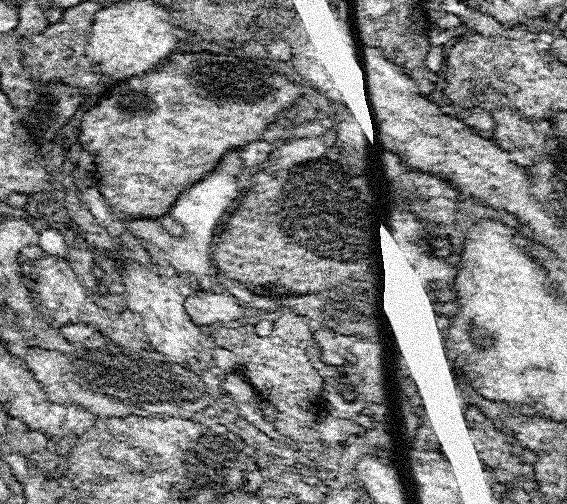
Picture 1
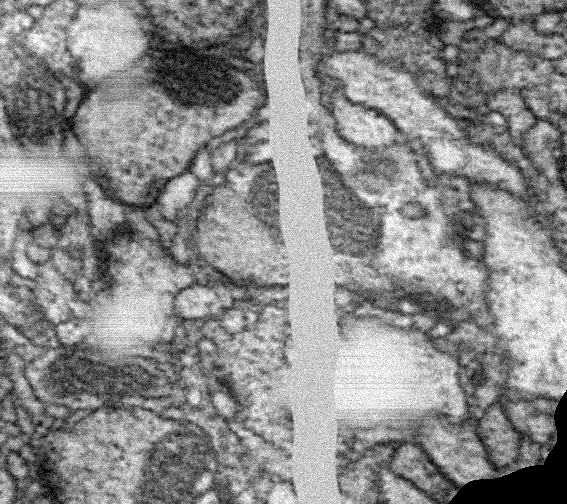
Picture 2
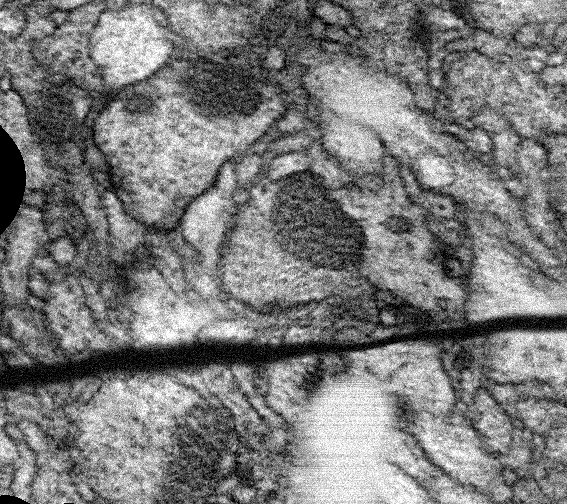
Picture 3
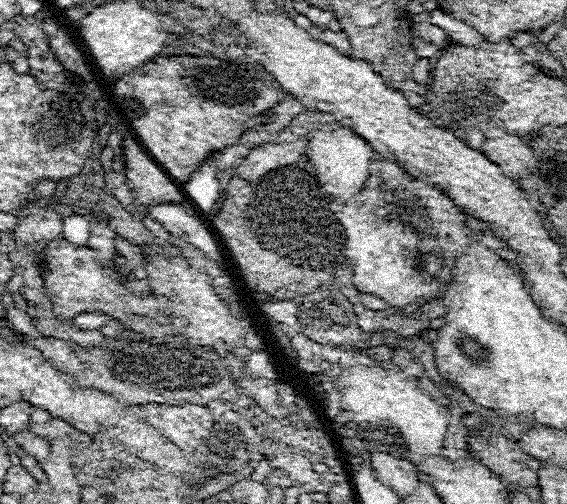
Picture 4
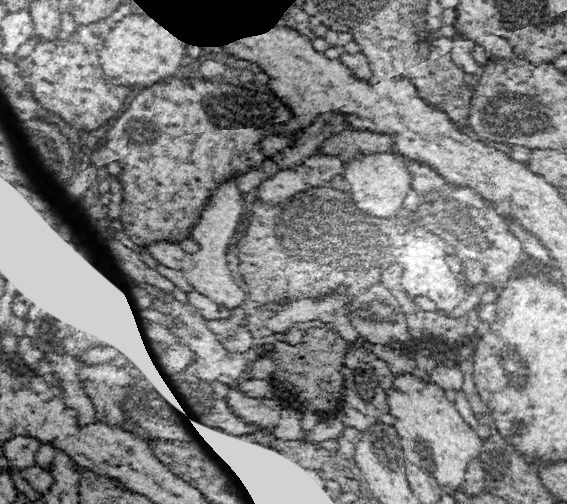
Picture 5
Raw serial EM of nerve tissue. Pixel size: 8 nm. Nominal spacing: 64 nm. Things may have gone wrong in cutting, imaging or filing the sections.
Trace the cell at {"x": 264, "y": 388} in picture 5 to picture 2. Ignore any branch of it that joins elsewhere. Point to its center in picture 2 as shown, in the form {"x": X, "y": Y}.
{"x": 226, "y": 406}

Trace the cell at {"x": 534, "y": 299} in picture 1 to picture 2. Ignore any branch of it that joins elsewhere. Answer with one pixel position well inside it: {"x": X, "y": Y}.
{"x": 541, "y": 314}

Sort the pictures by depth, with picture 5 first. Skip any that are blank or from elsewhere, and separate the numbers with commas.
5, 4, 1, 3, 2

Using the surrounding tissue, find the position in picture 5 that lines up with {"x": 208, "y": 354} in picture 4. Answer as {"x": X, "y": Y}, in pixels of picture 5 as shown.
{"x": 204, "y": 385}

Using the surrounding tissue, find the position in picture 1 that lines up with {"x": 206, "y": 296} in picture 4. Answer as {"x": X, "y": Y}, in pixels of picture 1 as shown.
{"x": 178, "y": 315}

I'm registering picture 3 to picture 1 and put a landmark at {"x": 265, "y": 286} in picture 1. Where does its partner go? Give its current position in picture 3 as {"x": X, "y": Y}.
{"x": 272, "y": 303}

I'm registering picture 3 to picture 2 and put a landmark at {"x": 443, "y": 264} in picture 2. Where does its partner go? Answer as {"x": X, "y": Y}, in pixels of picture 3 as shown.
{"x": 424, "y": 278}

